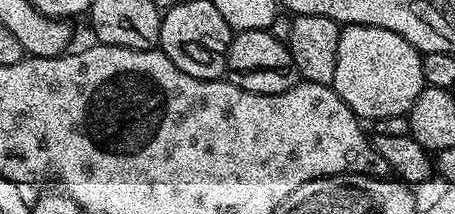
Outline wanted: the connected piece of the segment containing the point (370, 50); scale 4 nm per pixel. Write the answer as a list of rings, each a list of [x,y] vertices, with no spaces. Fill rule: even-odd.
[[[349,24],[338,42],[338,66],[334,66],[331,87],[350,106],[361,121],[407,116],[420,91],[426,87],[422,78],[422,53],[406,38],[378,26]]]

